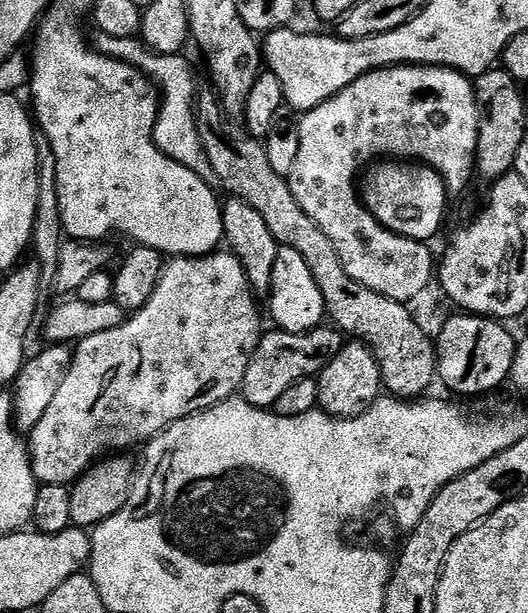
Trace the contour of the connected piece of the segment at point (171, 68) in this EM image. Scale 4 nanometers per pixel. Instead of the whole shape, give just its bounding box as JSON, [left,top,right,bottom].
[93,32,215,182]

